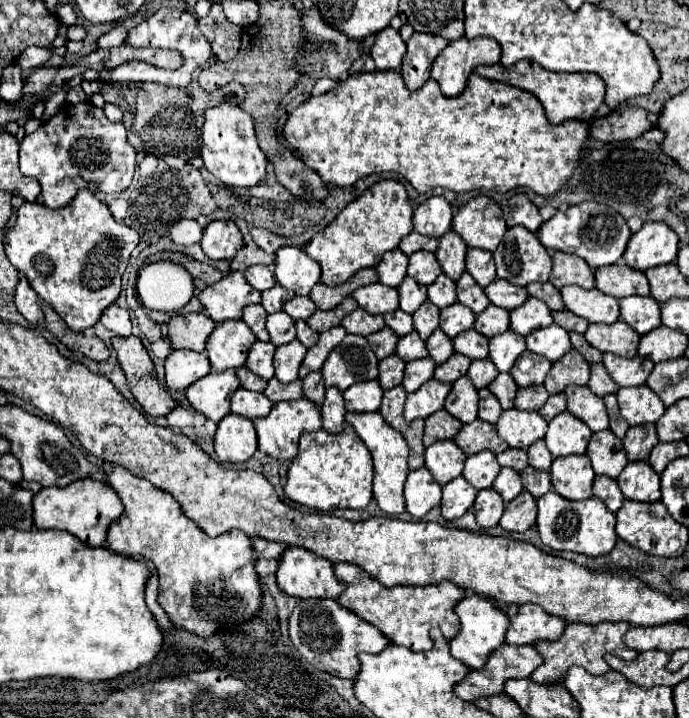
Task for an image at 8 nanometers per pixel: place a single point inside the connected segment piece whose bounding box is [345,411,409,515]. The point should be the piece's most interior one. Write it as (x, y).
(387, 447)

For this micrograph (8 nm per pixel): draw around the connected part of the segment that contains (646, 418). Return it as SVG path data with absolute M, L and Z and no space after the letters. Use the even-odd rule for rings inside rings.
M647 385L639 387L621 387L617 391L617 401L621 415L629 425L643 425L643 423L657 423L663 415L665 405Z

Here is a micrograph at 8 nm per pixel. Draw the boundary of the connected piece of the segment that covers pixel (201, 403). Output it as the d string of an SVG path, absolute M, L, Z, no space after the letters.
M227 369L227 371L221 371L221 373L211 371L209 375L197 379L193 385L187 387L187 399L189 399L193 409L201 411L207 419L219 423L229 413L229 401L231 401L231 395L233 395L235 389L239 389L239 379L235 375L235 369Z

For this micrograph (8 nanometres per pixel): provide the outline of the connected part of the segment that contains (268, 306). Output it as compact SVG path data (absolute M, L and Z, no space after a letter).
M275 285L275 287L271 287L271 289L267 289L267 291L263 293L263 301L261 301L261 305L265 307L267 313L277 313L277 311L281 311L283 303L289 301L291 297L295 297L293 291L287 291L285 287Z

